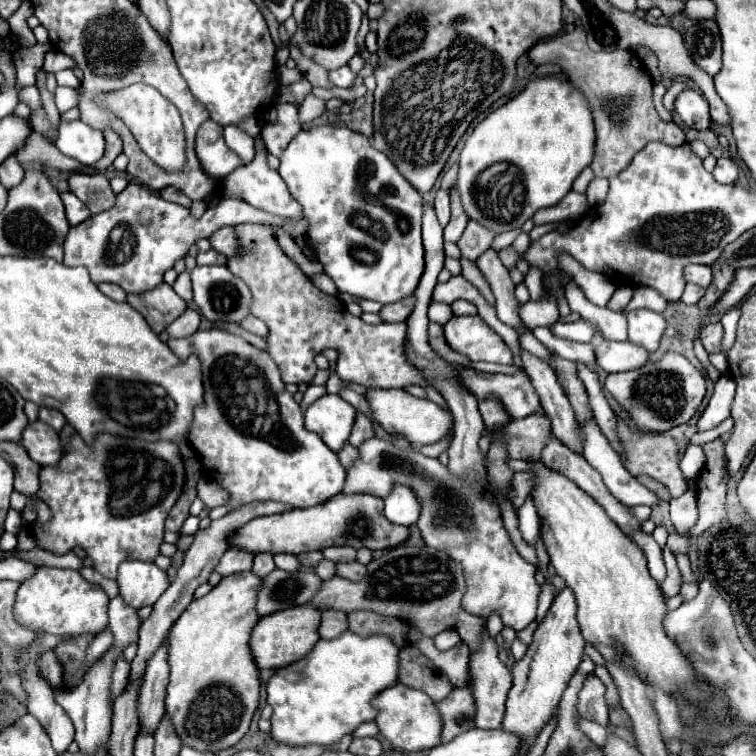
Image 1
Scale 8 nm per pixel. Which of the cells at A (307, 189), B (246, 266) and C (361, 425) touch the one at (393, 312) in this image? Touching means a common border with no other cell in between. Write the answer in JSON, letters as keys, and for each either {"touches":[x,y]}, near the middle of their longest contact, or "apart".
{"A":{"touches":[398,299]},"B":{"touches":[393,322]},"C":"apart"}

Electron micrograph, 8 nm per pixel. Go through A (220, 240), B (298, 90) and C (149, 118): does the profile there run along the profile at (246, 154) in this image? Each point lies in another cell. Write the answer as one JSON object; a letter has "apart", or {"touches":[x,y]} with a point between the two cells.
{"A":"apart","B":"apart","C":"apart"}

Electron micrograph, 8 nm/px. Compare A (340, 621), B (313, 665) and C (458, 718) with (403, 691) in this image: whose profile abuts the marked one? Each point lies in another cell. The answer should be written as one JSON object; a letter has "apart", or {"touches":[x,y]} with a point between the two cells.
{"A":"apart","B":{"touches":[376,695]},"C":{"touches":[441,722]}}

